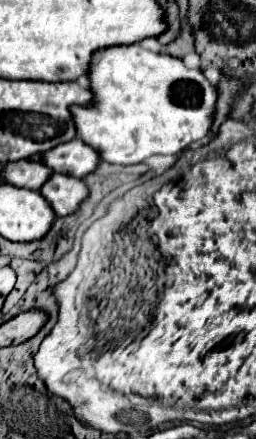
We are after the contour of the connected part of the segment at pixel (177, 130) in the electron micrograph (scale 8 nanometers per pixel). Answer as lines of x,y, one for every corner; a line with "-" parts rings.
112,46
92,52
88,68
92,104
72,104
70,114
76,126
76,134
84,144
96,148
102,162
108,164
138,164
154,154
176,156
192,142
198,142
206,136
212,124
212,112
216,102
216,88
210,86
206,76
200,70
184,66
180,58
168,54
156,54
130,46

